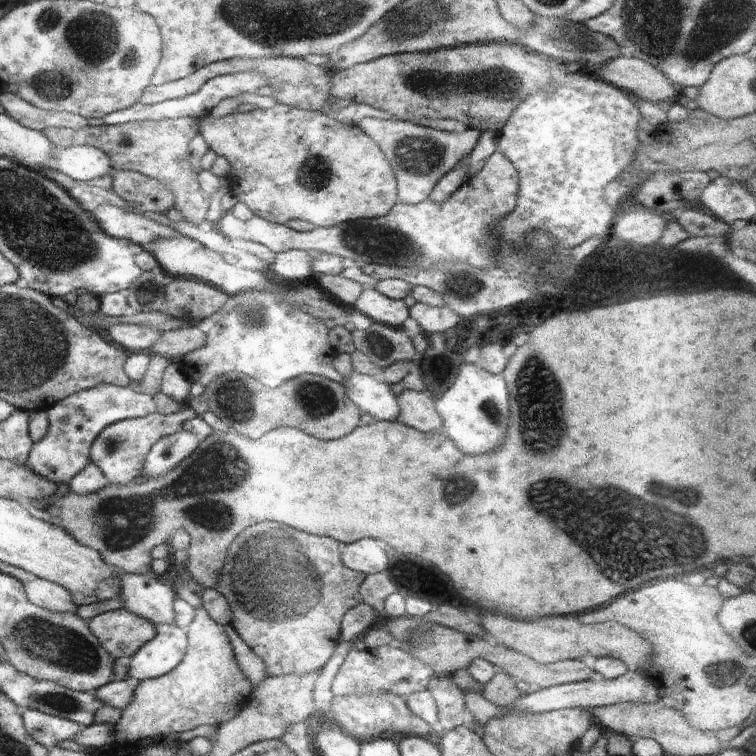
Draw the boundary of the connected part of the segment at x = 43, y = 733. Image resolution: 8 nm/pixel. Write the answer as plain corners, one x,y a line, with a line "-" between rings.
27,708
21,710
21,713
28,733
48,750
58,746
64,740
75,740
82,729
78,723
53,717
38,709

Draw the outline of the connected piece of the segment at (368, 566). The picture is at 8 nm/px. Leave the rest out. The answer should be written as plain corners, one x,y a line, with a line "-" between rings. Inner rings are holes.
364,538
354,544
346,544
344,552
342,552
342,562
348,568
364,572
364,574
382,572
388,566
386,552
372,538

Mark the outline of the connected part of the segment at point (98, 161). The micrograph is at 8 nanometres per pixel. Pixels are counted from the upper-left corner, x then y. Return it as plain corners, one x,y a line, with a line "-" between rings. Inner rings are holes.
88,145
68,146
53,150
56,172
64,172
60,178
94,180
111,175
114,168
108,155
99,148

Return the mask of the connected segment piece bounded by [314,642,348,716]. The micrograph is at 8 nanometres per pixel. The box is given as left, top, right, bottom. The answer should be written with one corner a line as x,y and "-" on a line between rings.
338,644
336,646
336,652
330,656
330,660
324,664
318,680
316,680
316,686
314,686
314,704
316,704
316,710
322,714
322,716
328,716
328,708
330,708
330,700
332,700
332,690
330,690
330,684
332,684
332,678
334,674
338,672
340,664
344,662
344,654
348,654
348,646
346,644

